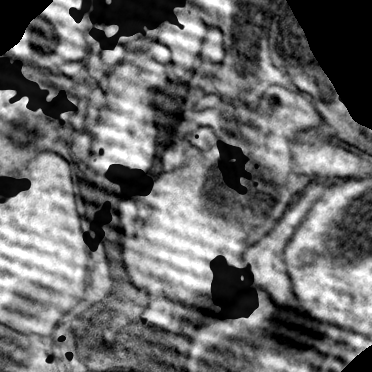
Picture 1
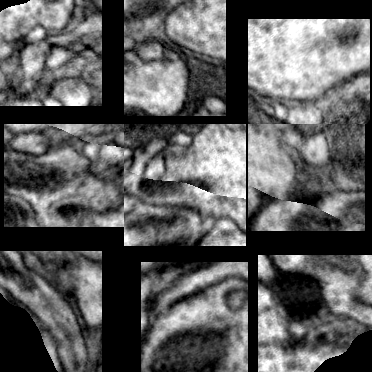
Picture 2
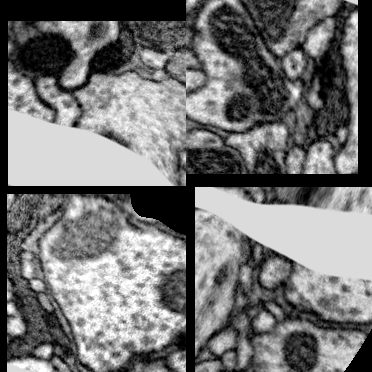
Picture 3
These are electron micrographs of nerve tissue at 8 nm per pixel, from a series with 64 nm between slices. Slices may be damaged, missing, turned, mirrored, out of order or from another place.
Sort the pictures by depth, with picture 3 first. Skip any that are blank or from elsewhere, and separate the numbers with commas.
3, 1, 2

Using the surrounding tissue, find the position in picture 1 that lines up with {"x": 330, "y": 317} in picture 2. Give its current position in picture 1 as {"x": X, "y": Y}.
{"x": 316, "y": 361}

